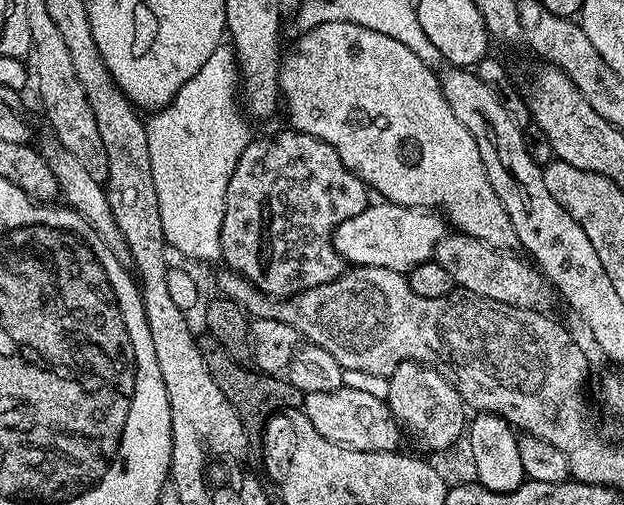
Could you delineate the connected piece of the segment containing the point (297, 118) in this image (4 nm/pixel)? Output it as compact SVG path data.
M330 21L320 23L314 29L303 32L299 36L301 39L292 48L283 52L280 60L280 98L282 100L282 111L288 114L291 130L301 131L310 137L318 137L318 141L326 141L342 157L342 165L350 169L361 181L373 192L376 191L381 200L406 205L407 207L427 207L435 209L443 215L449 224L452 223L457 232L461 235L469 235L478 241L482 241L491 247L497 247L503 251L513 250L517 246L514 224L510 222L510 213L502 205L498 193L494 193L494 185L490 185L490 177L486 173L486 165L482 165L482 153L478 153L478 141L454 117L450 105L446 105L446 97L440 88L441 76L433 68L422 63L422 59L417 54L412 53L401 41L394 41L391 37L386 37L386 33L375 32L374 29L366 29L357 23L347 23L346 21Z

